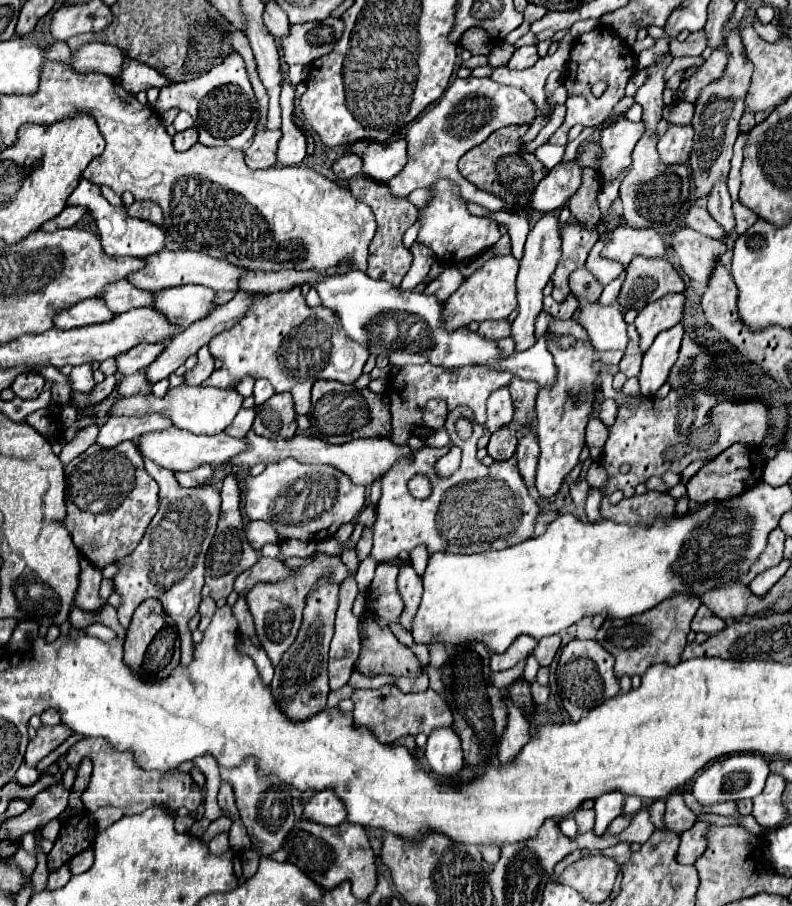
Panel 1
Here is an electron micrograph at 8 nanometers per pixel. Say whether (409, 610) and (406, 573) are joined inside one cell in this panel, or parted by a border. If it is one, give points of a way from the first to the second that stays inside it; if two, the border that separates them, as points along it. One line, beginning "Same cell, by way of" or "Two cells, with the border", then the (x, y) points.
Same cell, by way of (410, 609), (406, 599), (412, 588)

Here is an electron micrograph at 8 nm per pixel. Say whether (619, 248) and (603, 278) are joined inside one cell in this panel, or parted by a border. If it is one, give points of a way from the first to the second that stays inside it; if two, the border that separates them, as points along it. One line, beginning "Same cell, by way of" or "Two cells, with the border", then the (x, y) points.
Two cells, with the border (610, 237), (610, 243), (606, 244), (605, 248), (603, 248), (601, 256), (603, 259), (609, 259), (614, 263), (621, 263), (625, 268)

